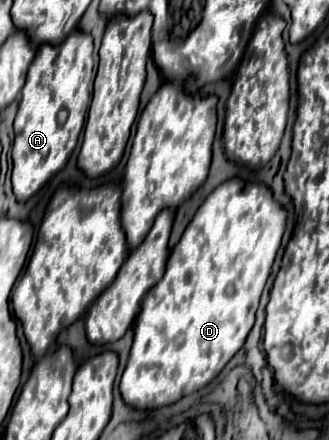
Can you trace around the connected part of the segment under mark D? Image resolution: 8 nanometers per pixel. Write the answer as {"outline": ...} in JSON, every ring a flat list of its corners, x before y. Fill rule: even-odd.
{"outline":[[233,177,209,193,179,243,173,247,163,279,143,297,141,313,135,323,131,355,119,385,125,403,137,409,171,405,215,379,227,361,241,349,255,323,259,295,271,273,285,233,285,223,287,211,273,199,271,189,263,183,247,183]]}

